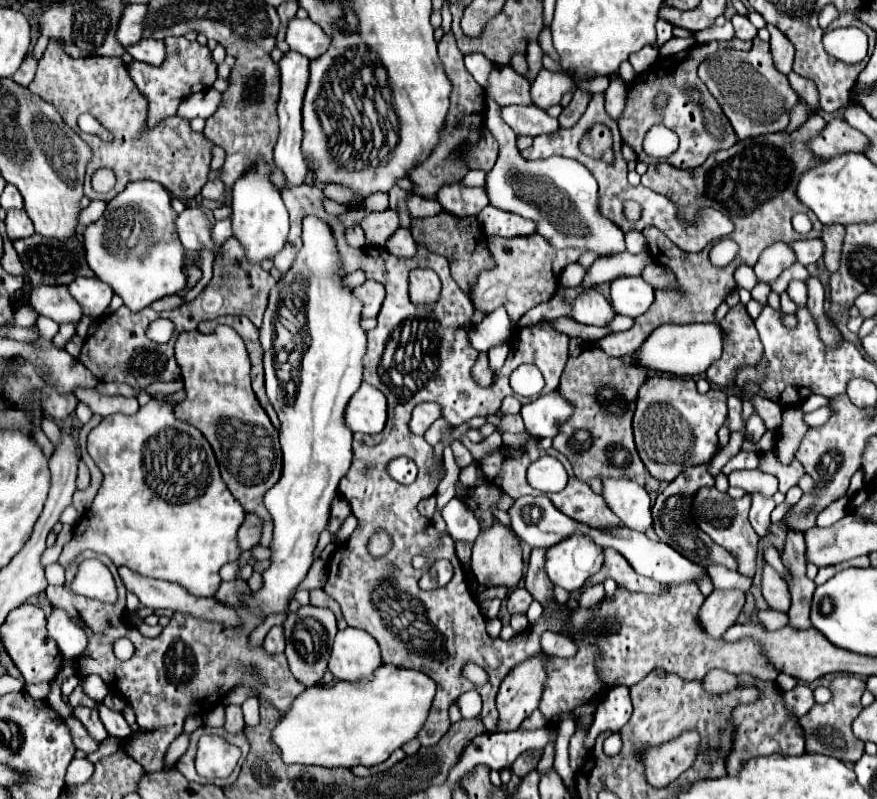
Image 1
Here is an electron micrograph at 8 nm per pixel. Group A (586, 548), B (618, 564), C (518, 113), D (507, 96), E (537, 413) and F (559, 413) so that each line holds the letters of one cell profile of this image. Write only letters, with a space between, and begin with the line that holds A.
A
B
C
D
E F

